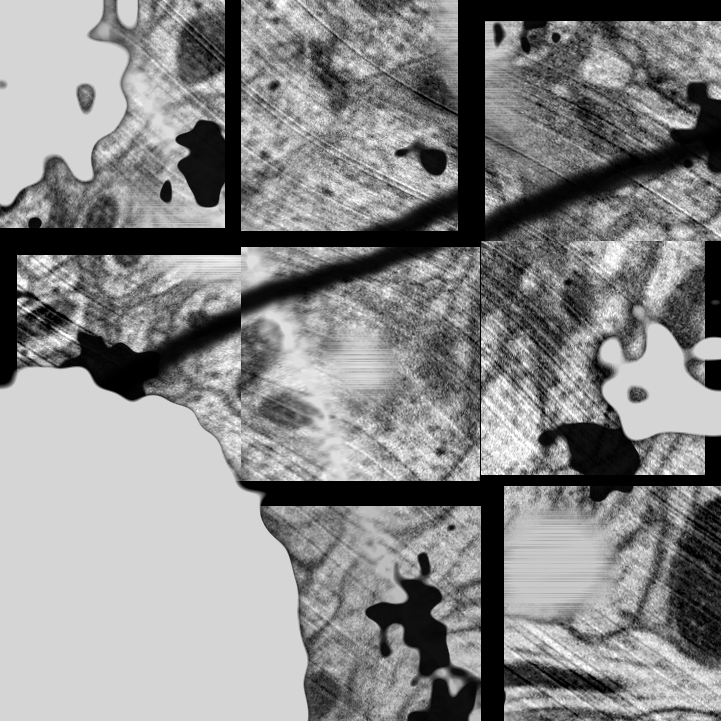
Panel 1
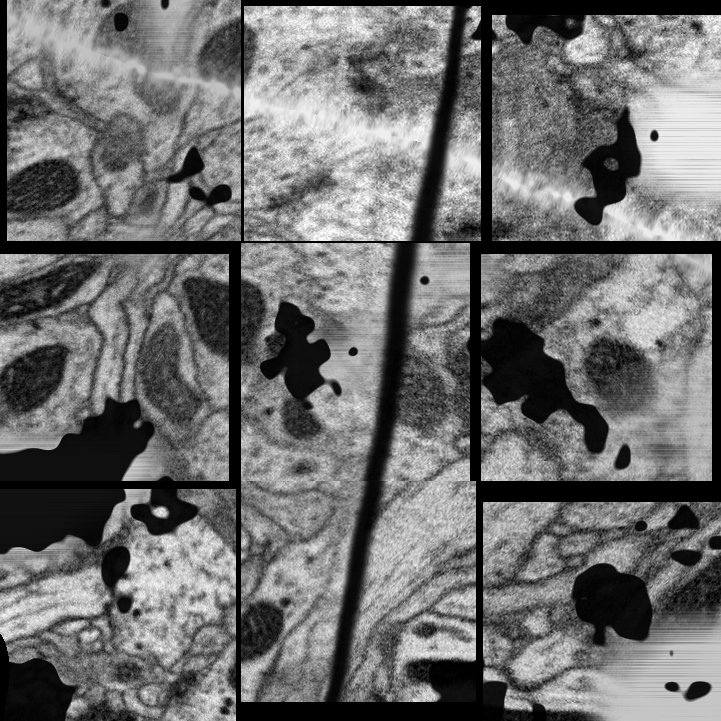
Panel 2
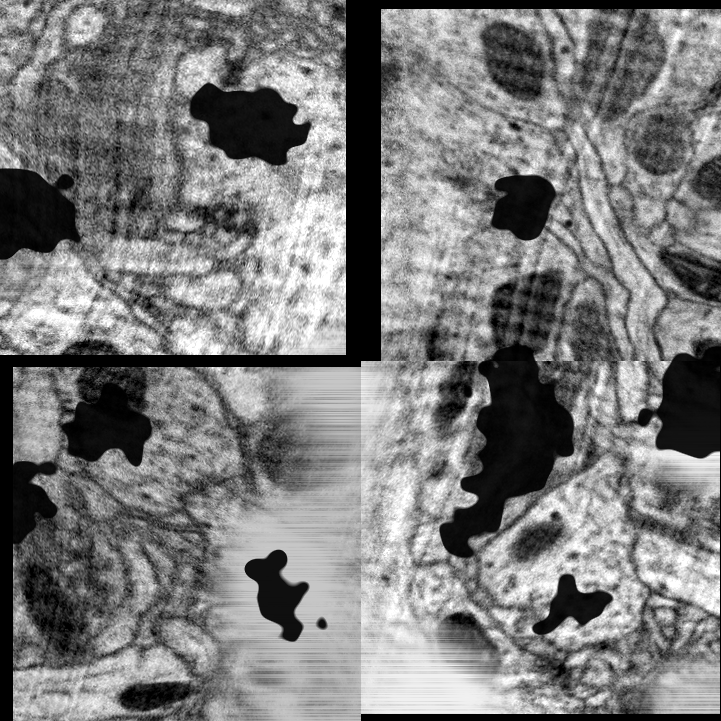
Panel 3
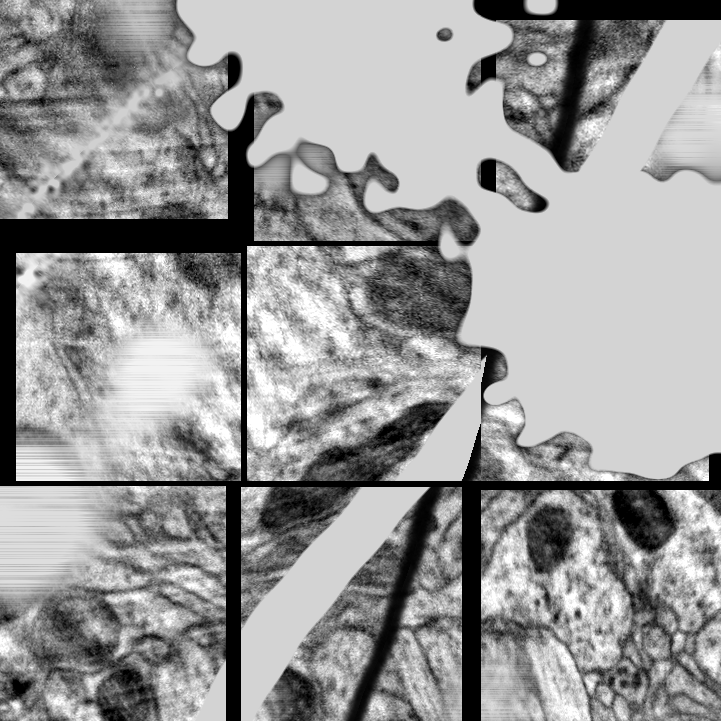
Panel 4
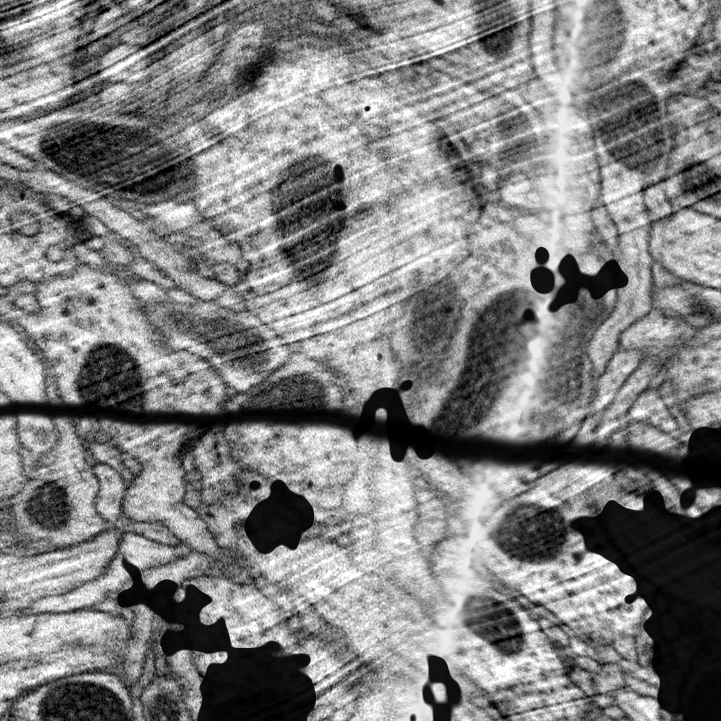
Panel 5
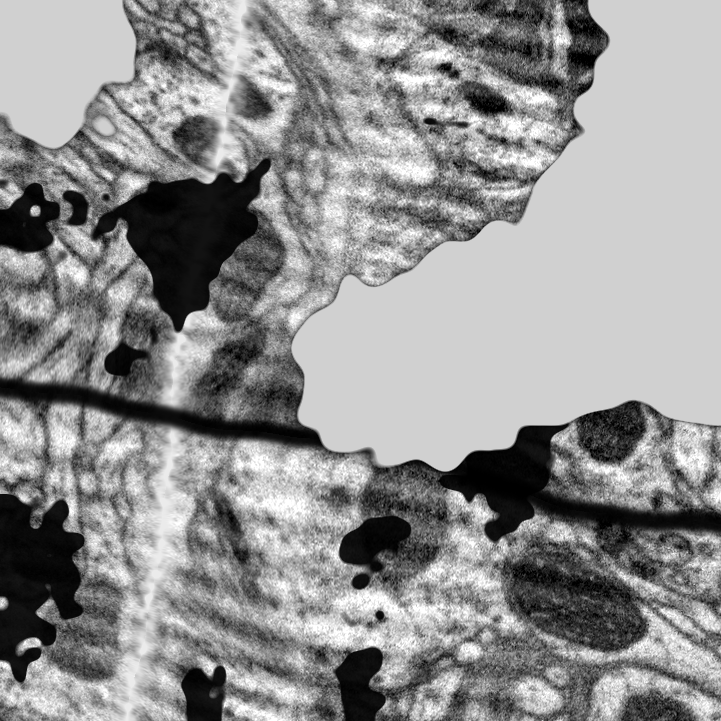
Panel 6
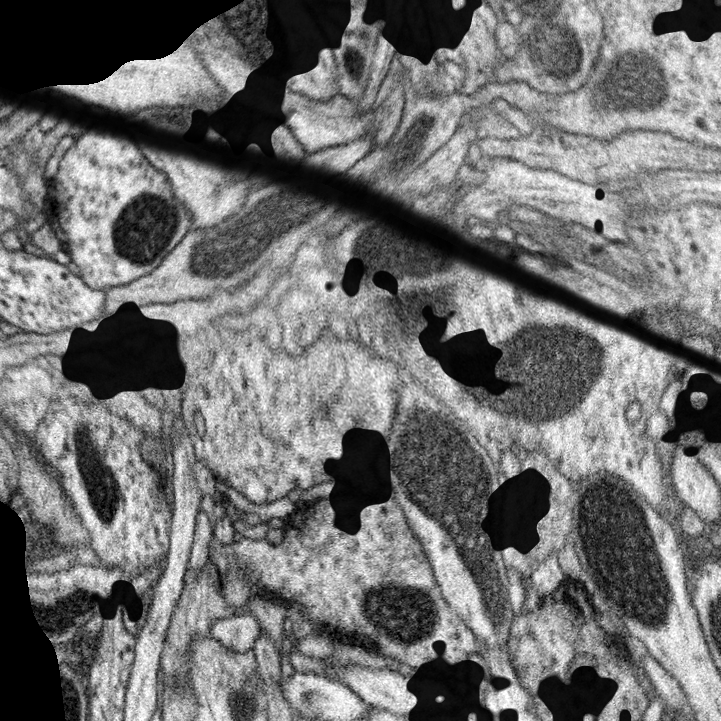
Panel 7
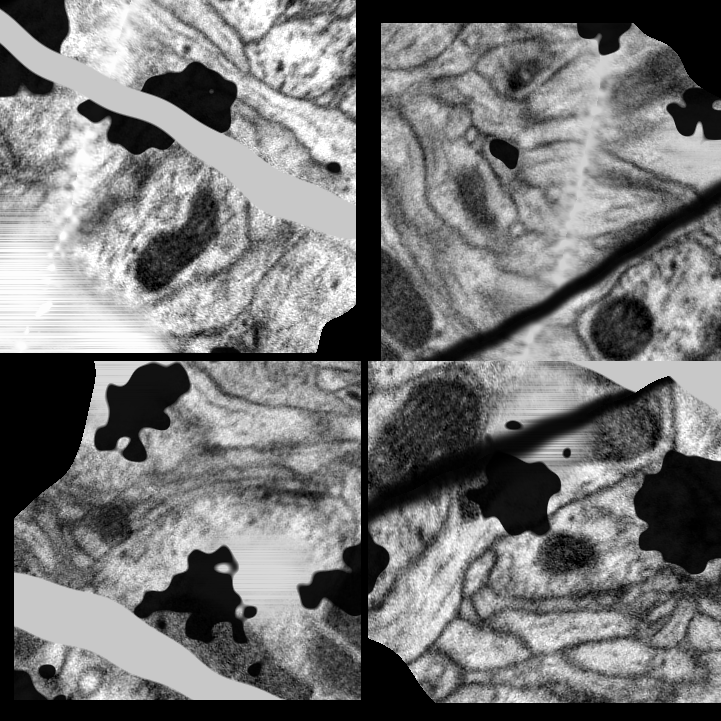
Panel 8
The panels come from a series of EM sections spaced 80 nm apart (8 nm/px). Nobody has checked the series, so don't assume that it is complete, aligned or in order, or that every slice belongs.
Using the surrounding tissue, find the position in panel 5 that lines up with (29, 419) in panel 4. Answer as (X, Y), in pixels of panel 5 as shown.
(465, 9)

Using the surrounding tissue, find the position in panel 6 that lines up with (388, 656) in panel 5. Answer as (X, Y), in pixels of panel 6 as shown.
(375, 74)

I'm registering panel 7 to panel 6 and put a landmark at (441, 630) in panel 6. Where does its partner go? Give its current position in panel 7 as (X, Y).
(635, 400)

